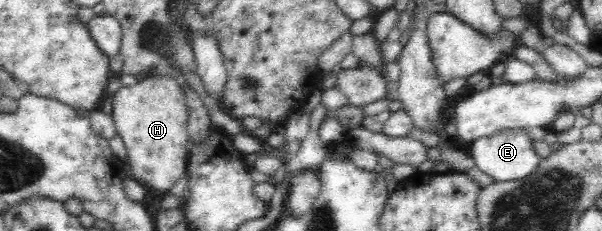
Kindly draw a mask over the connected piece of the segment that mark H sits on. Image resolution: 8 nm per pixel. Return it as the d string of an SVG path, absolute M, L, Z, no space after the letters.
M145 77L141 81L129 81L121 86L111 98L111 115L116 132L121 136L126 149L126 159L134 177L143 183L147 190L168 193L177 180L186 173L188 163L188 108L186 96L179 84L168 77Z

